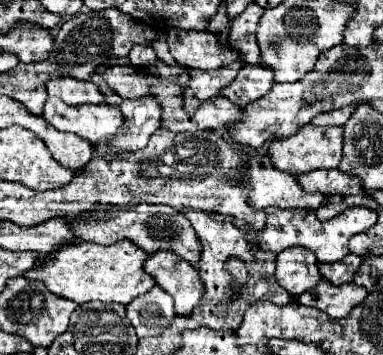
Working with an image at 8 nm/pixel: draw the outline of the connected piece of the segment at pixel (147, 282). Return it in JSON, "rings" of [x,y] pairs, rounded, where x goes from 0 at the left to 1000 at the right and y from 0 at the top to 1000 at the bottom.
{"rings":[[[321,673],[295,690],[248,690],[248,685],[206,685],[206,690],[164,690],[133,730],[123,730],[107,752],[91,752],[81,763],[65,763],[65,786],[112,792],[117,808],[170,842],[185,842],[196,854],[227,854],[227,848],[305,848],[316,859],[342,854],[358,831],[384,825],[405,786],[373,763],[373,741],[389,718],[379,718],[352,685]]]}

